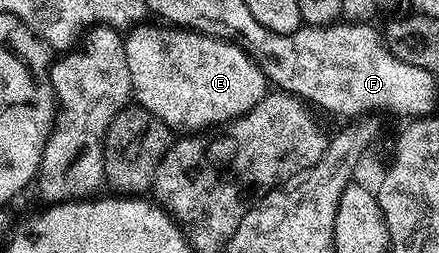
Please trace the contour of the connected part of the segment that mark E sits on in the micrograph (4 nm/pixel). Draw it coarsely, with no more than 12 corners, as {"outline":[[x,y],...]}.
{"outline":[[141,23],[134,101],[173,131],[250,111],[268,78],[220,37]]}

